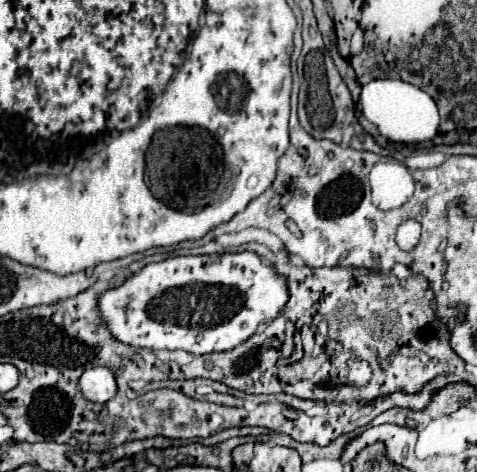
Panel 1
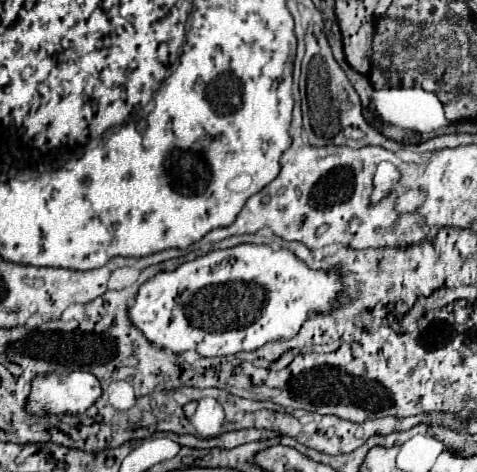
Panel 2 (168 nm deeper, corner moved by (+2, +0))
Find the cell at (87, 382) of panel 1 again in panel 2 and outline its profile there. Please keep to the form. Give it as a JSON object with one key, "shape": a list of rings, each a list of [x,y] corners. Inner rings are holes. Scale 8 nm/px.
{"shape":[[[72,372],[72,374],[68,374],[68,378],[64,382],[56,380],[56,374],[36,376],[26,408],[34,414],[46,414],[46,412],[48,414],[82,414],[100,396],[102,396],[102,386],[100,386],[98,378],[90,372]]]}

